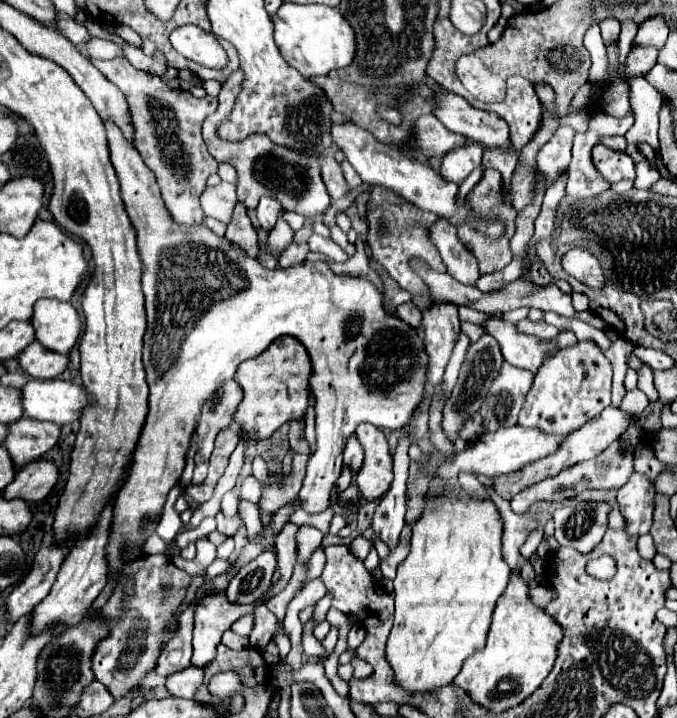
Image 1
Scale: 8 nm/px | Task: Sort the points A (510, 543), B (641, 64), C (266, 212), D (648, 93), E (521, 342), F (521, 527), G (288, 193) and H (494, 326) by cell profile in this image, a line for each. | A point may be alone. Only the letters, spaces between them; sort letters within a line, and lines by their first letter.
A F
B
C
D
E H
G

